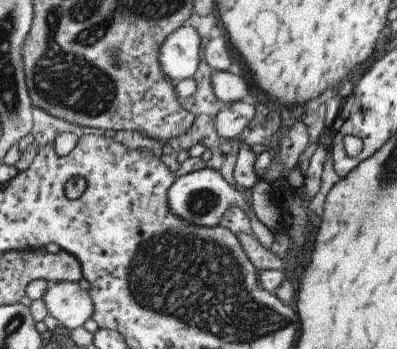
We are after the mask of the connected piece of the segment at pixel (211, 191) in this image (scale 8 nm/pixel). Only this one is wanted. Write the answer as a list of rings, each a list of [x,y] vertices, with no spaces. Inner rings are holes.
[[[206,167],[177,177],[175,183],[167,191],[167,202],[169,202],[169,210],[175,212],[179,218],[201,227],[218,226],[223,213],[229,207],[239,207],[249,217],[252,231],[265,249],[270,250],[274,241],[275,234],[255,217],[254,211],[250,211],[249,201],[243,189],[237,190],[215,168]]]

